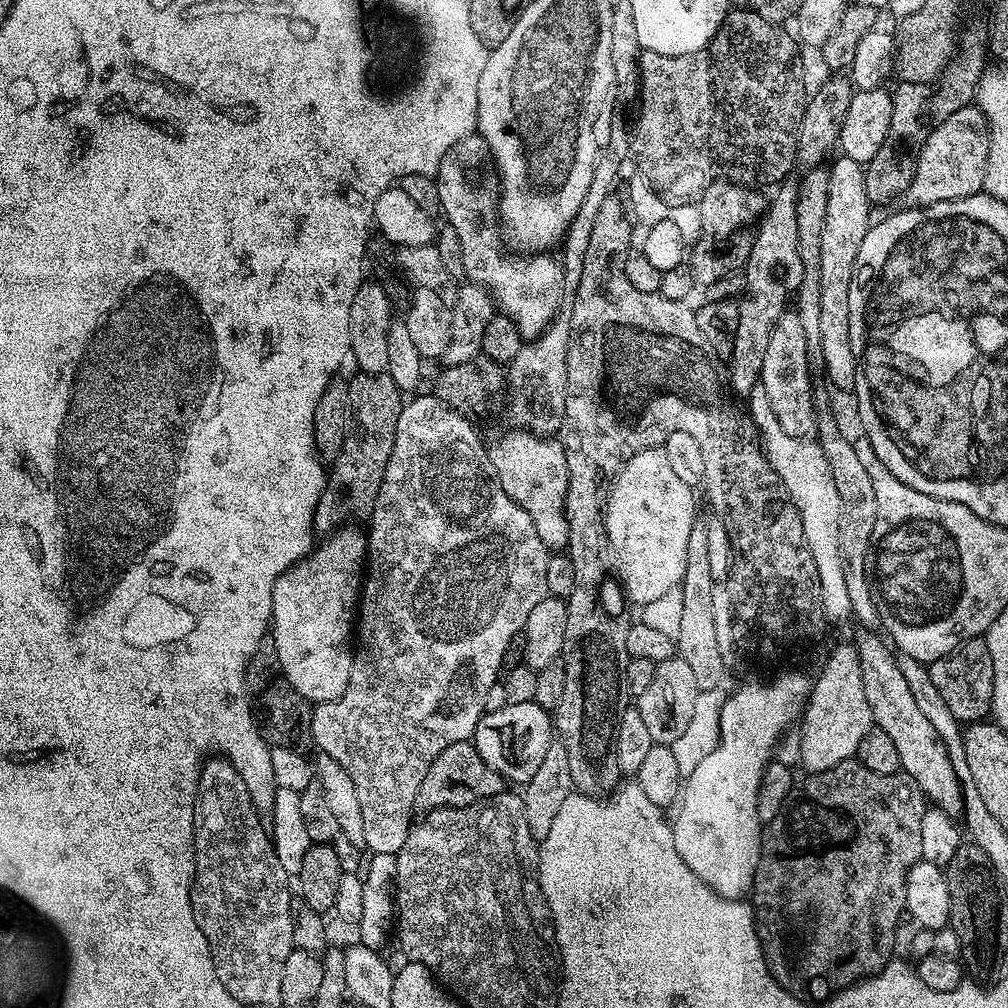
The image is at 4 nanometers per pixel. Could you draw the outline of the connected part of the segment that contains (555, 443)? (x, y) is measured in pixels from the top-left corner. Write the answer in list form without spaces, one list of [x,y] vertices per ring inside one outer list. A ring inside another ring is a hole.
[[[509,427],[509,432],[496,436],[487,445],[490,462],[494,462],[494,470],[497,478],[502,482],[502,490],[514,498],[526,514],[534,522],[534,530],[538,530],[538,538],[542,538],[544,545],[549,550],[564,550],[568,546],[568,523],[564,517],[564,503],[566,502],[566,490],[568,489],[568,471],[566,470],[566,454],[559,439],[546,436],[537,436],[523,427]]]

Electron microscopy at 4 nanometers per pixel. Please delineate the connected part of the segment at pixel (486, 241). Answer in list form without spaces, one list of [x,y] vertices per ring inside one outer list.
[[[473,134],[454,142],[454,146],[446,150],[434,179],[438,186],[442,216],[445,216],[443,219],[450,226],[454,226],[454,234],[458,234],[462,242],[464,276],[471,283],[480,284],[492,295],[497,309],[515,322],[525,341],[541,336],[546,326],[556,316],[556,311],[560,309],[564,289],[564,265],[557,257],[555,260],[552,254],[528,254],[521,258],[506,247],[502,225],[498,219],[500,178],[496,174],[492,155],[483,138],[479,134]]]

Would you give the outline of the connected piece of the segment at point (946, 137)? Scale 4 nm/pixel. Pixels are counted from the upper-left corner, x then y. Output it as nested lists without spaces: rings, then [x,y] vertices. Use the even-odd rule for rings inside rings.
[[[978,106],[954,110],[954,114],[950,114],[950,118],[946,118],[946,122],[942,122],[930,138],[926,138],[914,178],[904,191],[903,203],[913,208],[925,208],[938,202],[981,195],[989,158],[990,126],[986,114],[982,114]]]

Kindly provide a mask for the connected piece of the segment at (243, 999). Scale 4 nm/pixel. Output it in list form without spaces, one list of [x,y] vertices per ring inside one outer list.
[[[227,758],[205,759],[200,769],[200,785],[194,793],[194,813],[196,876],[192,880],[192,909],[201,936],[208,940],[218,978],[224,989],[230,990],[237,1005],[279,1005],[282,970],[286,970],[286,958],[290,958],[293,949],[294,888],[288,885],[290,876],[279,861],[269,829],[260,821],[262,816],[252,800],[248,784]]]

